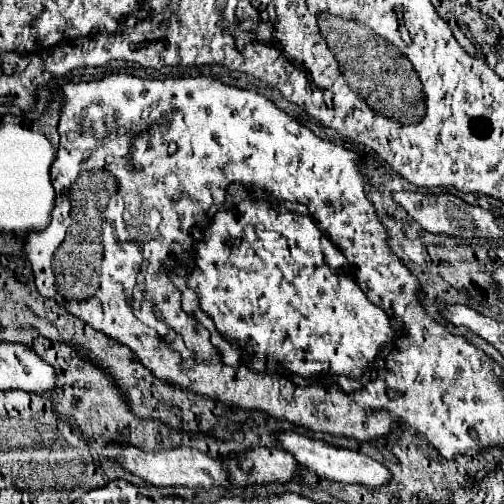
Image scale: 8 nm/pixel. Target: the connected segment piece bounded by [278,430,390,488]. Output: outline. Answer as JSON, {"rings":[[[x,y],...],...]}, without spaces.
{"rings":[[[294,430],[278,432],[278,444],[282,446],[282,450],[286,450],[294,456],[298,466],[314,472],[318,478],[336,480],[336,482],[356,482],[356,484],[366,484],[366,486],[372,486],[372,488],[380,486],[380,484],[386,484],[390,480],[388,470],[380,462],[372,460],[370,456],[366,456],[362,452],[338,448],[338,446],[332,446],[328,442],[322,442],[322,440],[308,438],[304,434],[294,432]]]}

